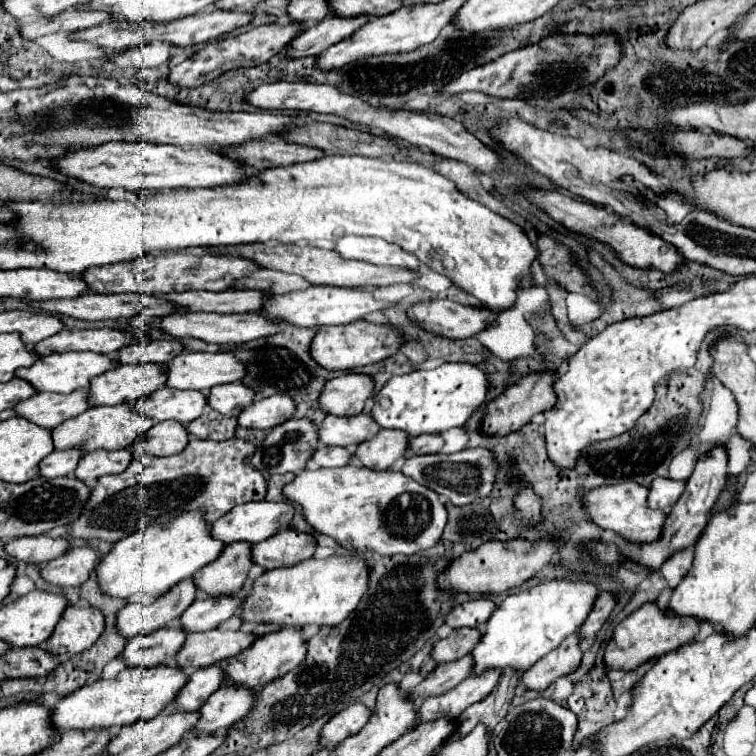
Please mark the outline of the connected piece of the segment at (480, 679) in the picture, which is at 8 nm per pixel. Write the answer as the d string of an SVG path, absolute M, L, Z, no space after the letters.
M487 669L481 675L469 675L465 681L445 691L443 695L425 699L417 711L417 723L433 721L441 715L447 715L453 719L459 717L469 705L485 699L495 689L499 677L501 677L499 669Z

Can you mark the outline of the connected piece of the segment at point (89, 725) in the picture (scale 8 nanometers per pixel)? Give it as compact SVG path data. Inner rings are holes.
M157 665L157 667L129 667L121 671L115 679L99 679L91 685L85 685L65 699L61 699L51 709L51 721L57 729L95 729L95 727L123 727L133 721L151 719L157 713L165 711L177 697L177 691L187 683L187 673L179 667Z

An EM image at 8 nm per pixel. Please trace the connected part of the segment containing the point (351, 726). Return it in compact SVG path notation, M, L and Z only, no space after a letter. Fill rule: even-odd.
M353 703L347 709L339 711L321 731L321 747L331 747L345 741L351 735L357 735L371 717L371 709L363 703Z

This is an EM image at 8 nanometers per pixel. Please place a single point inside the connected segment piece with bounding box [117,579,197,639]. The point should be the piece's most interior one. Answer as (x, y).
(134, 619)

